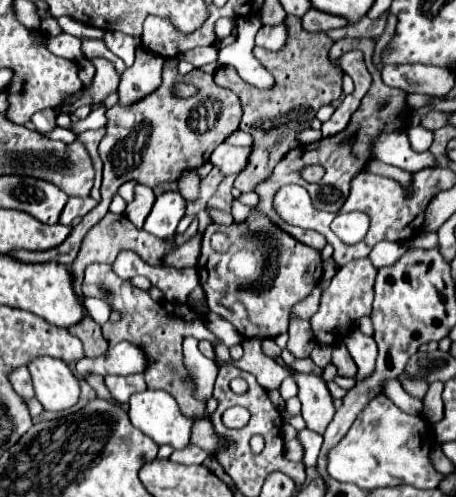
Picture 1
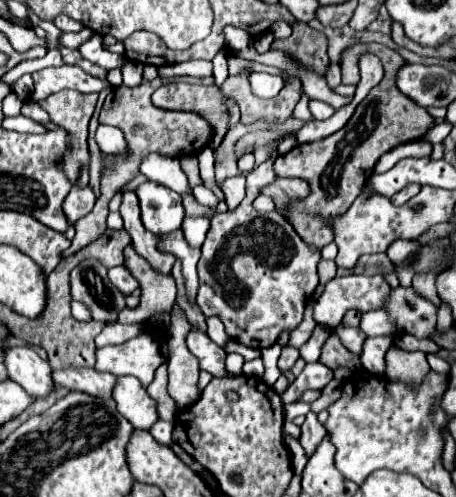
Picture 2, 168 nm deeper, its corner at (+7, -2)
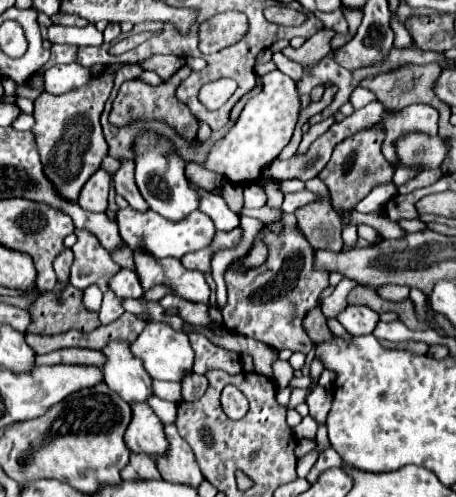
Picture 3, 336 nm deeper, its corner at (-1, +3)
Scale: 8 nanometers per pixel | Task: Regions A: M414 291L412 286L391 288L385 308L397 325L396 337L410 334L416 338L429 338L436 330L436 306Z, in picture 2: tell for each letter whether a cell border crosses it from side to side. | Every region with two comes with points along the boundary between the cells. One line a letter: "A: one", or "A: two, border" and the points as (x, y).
A: one

